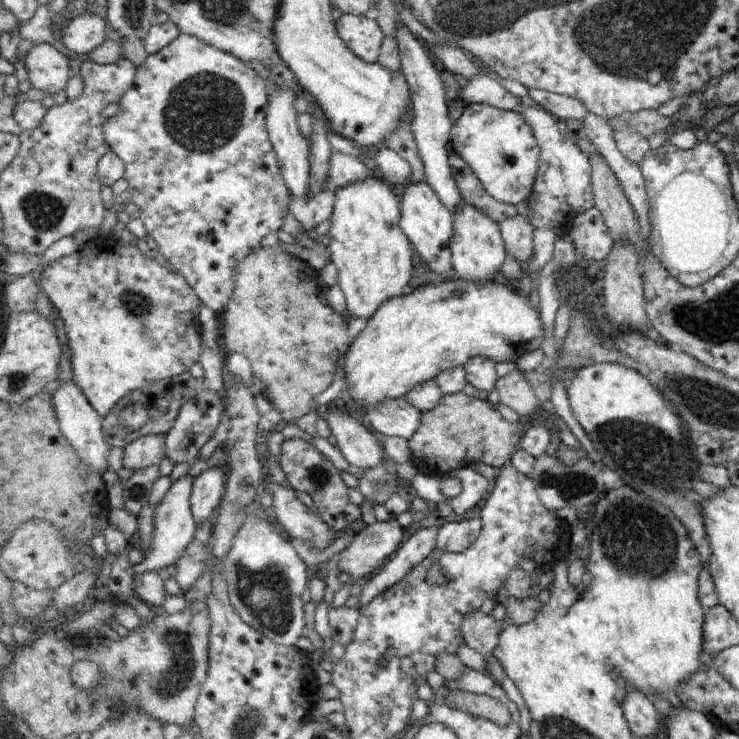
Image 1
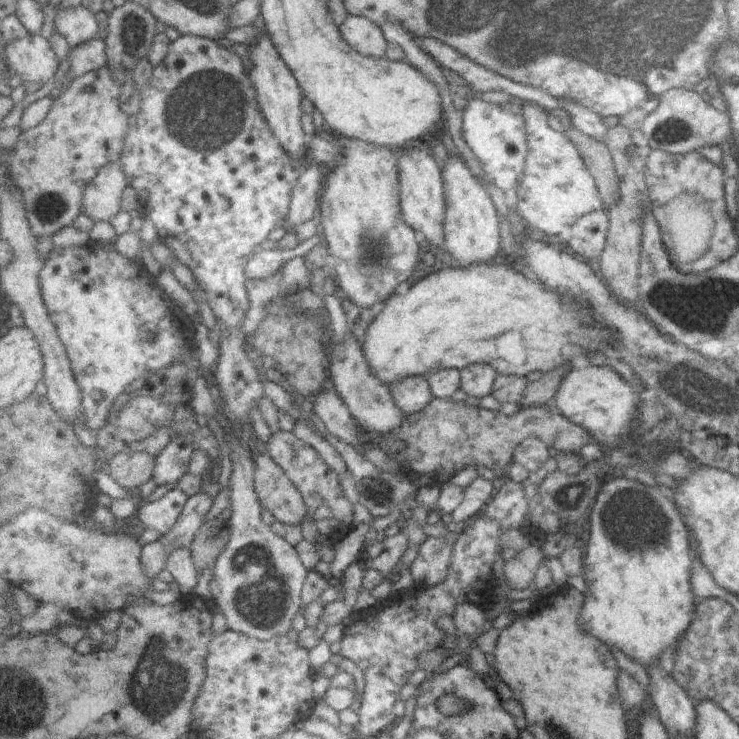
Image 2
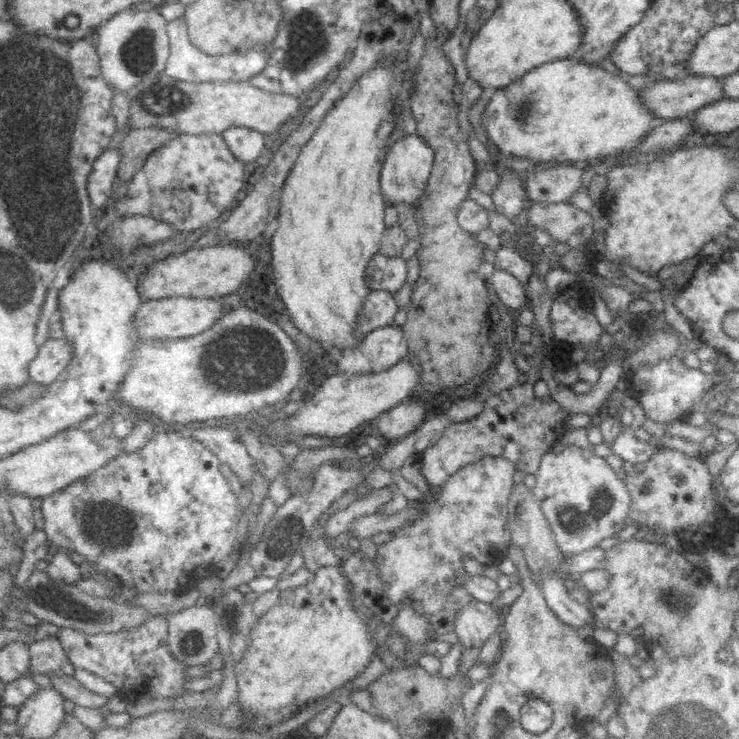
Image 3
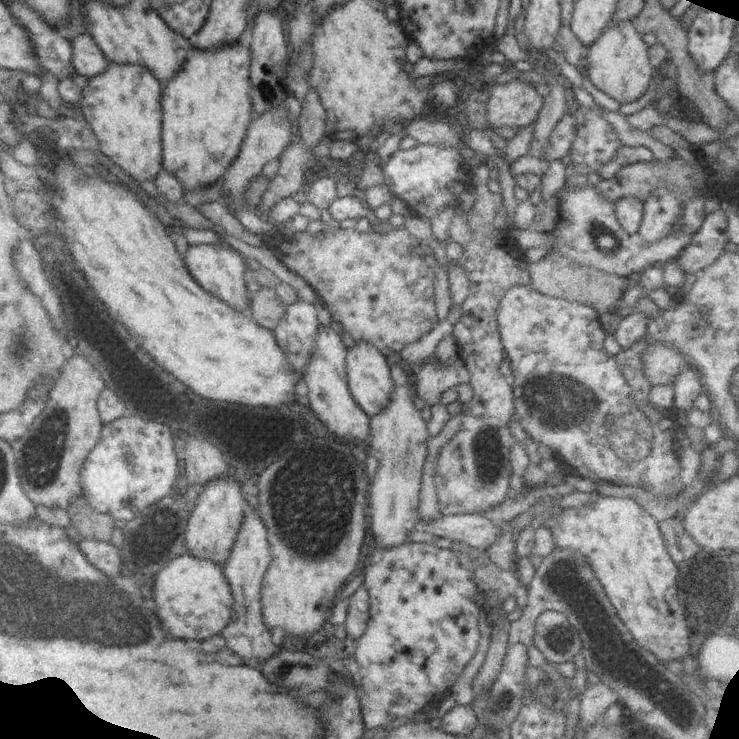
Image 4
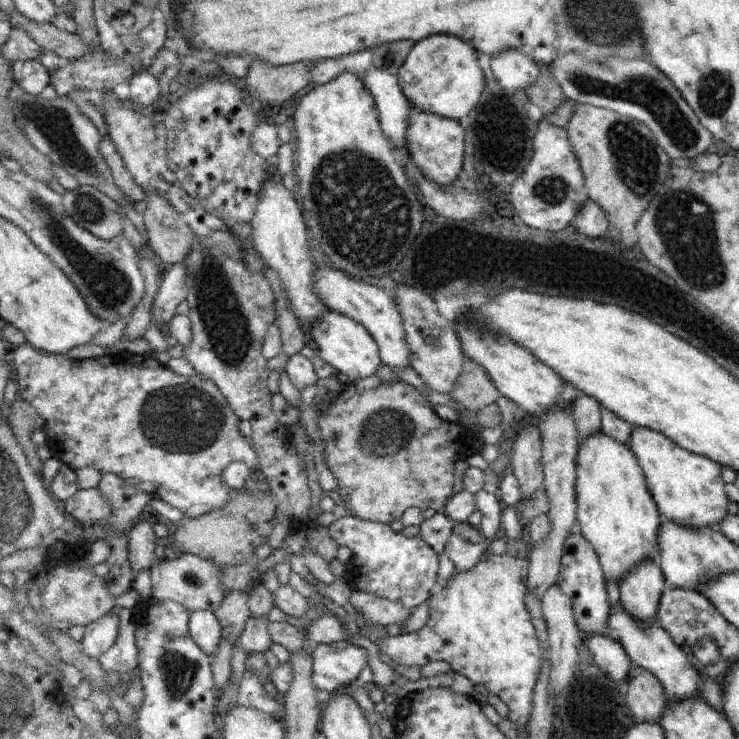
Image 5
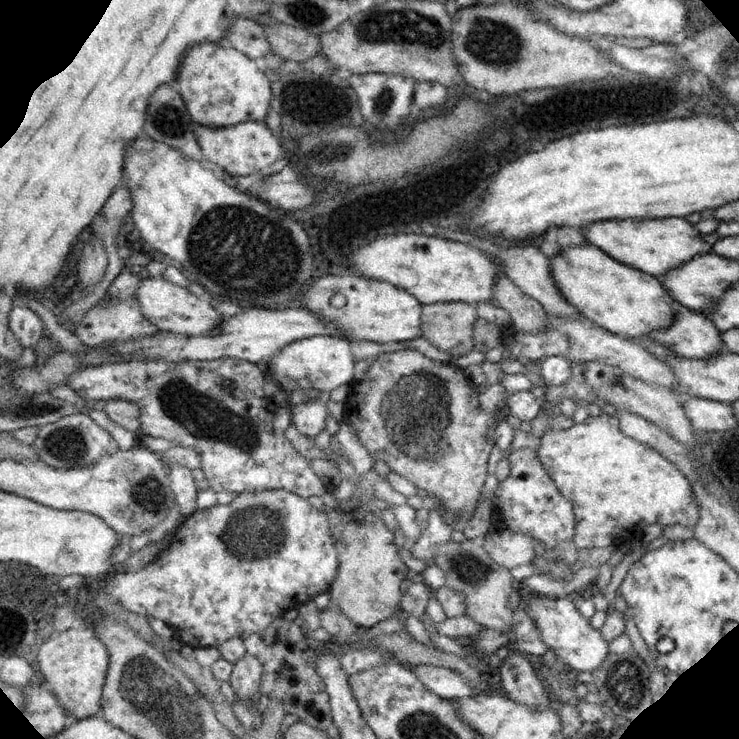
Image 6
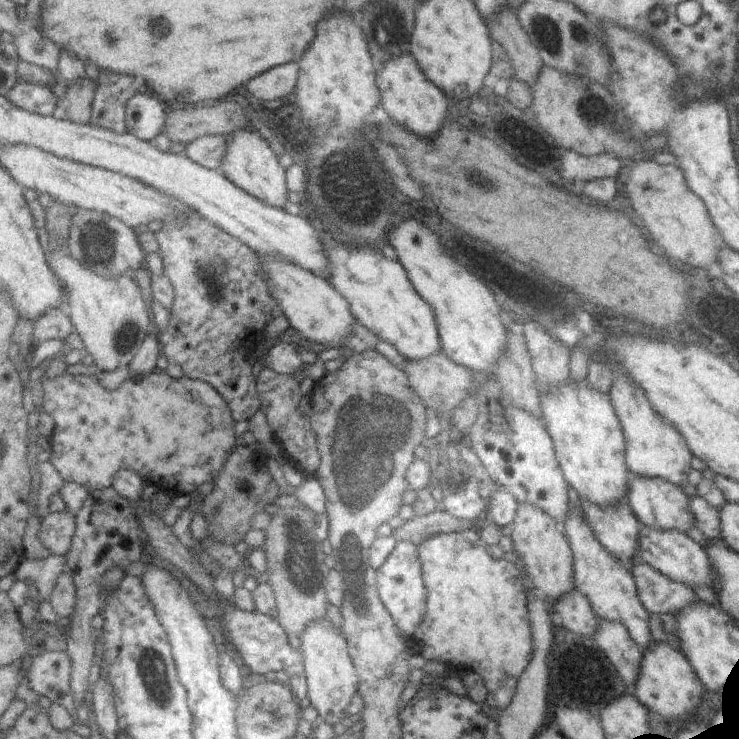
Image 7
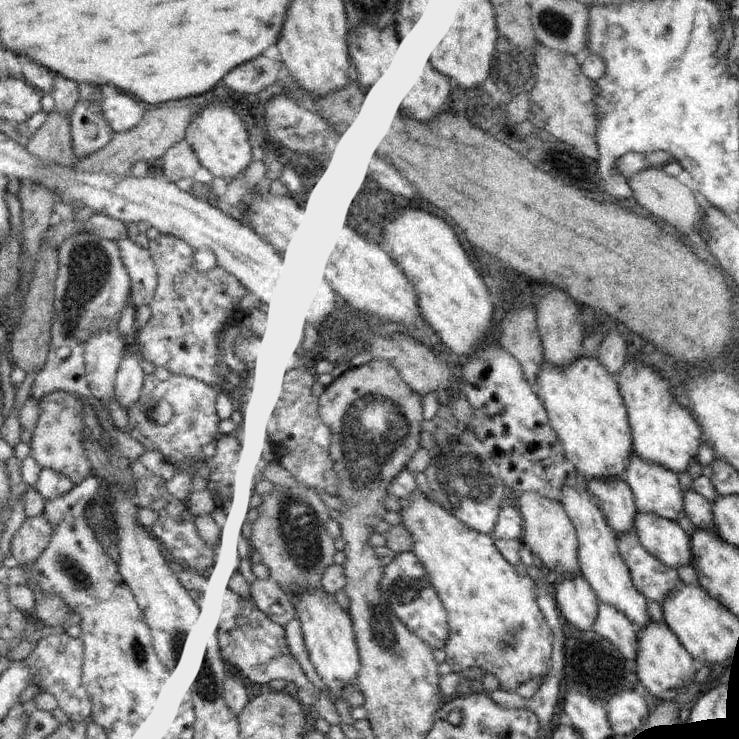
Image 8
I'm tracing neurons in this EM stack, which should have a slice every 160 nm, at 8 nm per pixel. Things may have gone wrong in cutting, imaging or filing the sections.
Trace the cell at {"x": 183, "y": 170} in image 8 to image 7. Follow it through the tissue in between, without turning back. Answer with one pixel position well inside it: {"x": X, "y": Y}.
{"x": 209, "y": 152}

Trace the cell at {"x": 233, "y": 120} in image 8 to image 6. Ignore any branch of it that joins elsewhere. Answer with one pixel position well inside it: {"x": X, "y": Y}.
{"x": 170, "y": 307}

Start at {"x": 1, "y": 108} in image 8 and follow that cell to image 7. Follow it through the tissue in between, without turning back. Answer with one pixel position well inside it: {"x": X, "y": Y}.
{"x": 38, "y": 99}

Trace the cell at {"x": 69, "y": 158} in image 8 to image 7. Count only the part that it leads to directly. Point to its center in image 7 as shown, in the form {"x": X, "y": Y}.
{"x": 81, "y": 95}

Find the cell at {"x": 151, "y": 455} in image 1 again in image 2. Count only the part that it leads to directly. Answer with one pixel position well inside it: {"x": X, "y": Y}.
{"x": 131, "y": 471}

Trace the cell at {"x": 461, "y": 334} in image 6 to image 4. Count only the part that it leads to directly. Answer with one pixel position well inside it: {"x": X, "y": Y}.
{"x": 266, "y": 308}

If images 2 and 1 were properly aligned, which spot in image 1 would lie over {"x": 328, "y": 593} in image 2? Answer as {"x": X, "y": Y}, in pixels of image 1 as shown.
{"x": 328, "y": 593}

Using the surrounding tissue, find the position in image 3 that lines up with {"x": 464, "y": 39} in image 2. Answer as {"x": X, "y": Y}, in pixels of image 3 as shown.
{"x": 43, "y": 262}

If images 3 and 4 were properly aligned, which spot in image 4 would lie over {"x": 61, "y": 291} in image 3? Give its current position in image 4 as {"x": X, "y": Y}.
{"x": 180, "y": 626}

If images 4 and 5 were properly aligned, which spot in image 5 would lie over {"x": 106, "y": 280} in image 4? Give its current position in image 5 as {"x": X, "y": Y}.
{"x": 646, "y": 342}

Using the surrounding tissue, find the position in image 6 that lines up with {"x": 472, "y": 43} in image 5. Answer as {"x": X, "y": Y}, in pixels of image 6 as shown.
{"x": 226, "y": 59}

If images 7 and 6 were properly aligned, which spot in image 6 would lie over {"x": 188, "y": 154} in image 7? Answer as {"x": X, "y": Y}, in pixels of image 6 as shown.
{"x": 90, "y": 332}

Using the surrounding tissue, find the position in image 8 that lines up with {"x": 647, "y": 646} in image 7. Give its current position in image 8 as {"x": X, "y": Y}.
{"x": 660, "y": 651}

